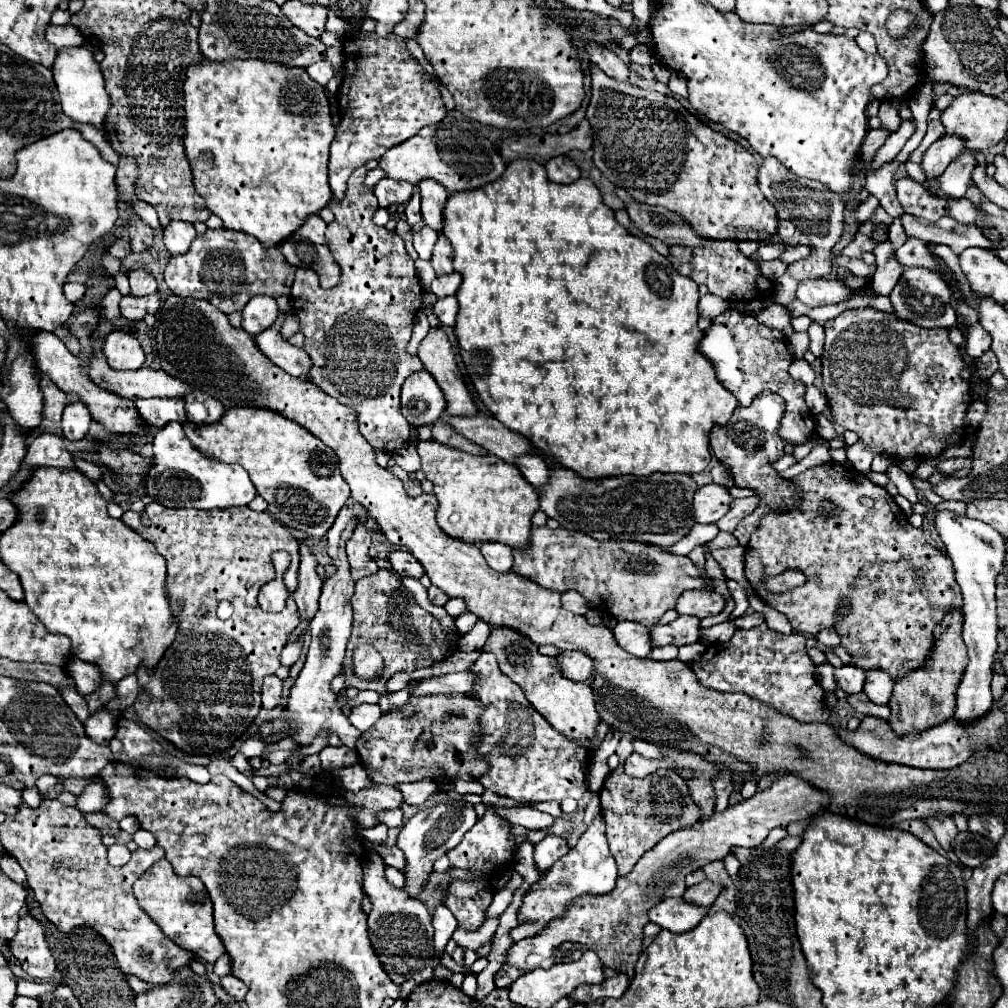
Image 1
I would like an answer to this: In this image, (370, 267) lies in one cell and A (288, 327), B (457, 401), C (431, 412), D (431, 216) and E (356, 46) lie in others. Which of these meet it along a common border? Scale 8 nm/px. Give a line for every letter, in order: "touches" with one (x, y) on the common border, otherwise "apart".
A: touches (297, 318)
B: touches (420, 361)
C: touches (399, 400)
D: apart
E: touches (346, 183)

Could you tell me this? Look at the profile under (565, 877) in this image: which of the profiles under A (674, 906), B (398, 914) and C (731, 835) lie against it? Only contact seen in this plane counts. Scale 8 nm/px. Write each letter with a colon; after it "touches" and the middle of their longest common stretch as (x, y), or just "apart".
A: apart
B: apart
C: touches (583, 895)

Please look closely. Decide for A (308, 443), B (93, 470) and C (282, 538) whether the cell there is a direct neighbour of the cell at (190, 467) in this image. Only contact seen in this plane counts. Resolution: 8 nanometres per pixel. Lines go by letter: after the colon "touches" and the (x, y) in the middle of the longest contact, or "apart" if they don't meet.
A: touches (220, 460)
B: apart
C: touches (198, 509)

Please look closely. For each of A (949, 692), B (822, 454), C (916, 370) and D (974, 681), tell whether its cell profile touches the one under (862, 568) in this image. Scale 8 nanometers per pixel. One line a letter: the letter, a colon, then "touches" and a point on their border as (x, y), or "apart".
A: touches (934, 645)
B: touches (812, 467)
C: touches (857, 471)
D: touches (956, 580)

